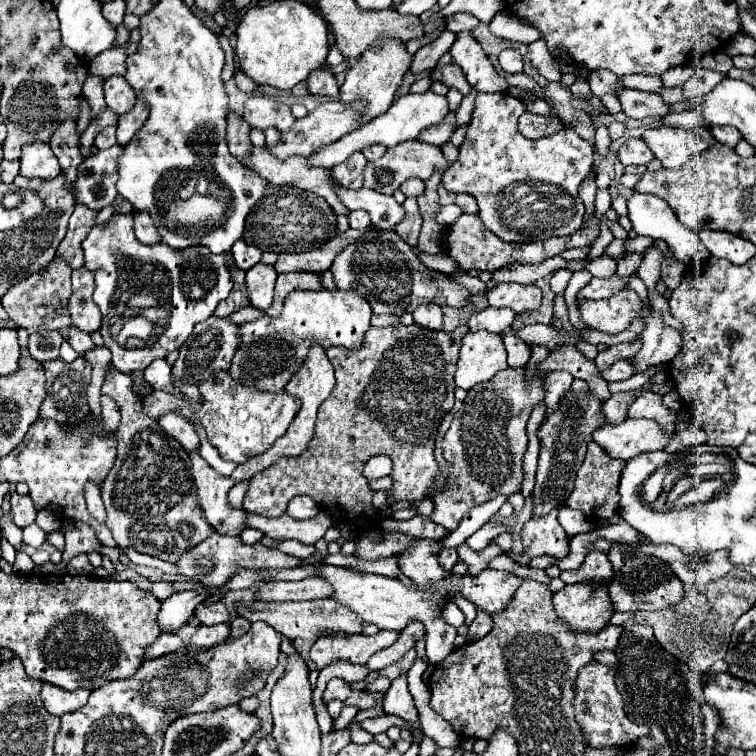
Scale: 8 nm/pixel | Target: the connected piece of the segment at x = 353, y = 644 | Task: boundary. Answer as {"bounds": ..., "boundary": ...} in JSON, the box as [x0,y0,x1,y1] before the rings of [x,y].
{"bounds":[310,630,400,670],"boundary":[[[380,630],[376,636],[354,634],[348,638],[338,636],[322,636],[310,650],[310,660],[322,670],[332,660],[346,660],[352,664],[366,664],[366,660],[378,650],[394,644],[400,632],[396,630]]]}

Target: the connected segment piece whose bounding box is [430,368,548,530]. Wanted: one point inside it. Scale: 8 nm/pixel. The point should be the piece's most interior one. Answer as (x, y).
(485, 444)

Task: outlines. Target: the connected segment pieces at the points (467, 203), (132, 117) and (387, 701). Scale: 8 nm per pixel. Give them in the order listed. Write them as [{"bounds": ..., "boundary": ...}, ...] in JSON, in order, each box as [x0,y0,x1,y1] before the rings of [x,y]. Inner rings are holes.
[{"bounds":[456,194,478,214],"boundary":[[[458,194],[458,196],[456,196],[456,204],[458,204],[464,212],[468,212],[468,214],[476,214],[476,212],[478,212],[478,204],[476,204],[474,196],[470,196],[470,194]]]},{"bounds":[116,100,148,146],"boundary":[[[138,100],[136,106],[128,114],[124,114],[124,116],[118,118],[118,130],[116,130],[118,144],[124,146],[126,142],[130,142],[132,136],[134,136],[134,132],[146,122],[146,118],[148,118],[148,106]]]},{"bounds":[384,676,424,744],"boundary":[[[400,676],[392,682],[390,690],[386,692],[386,698],[384,698],[384,710],[388,714],[394,714],[394,716],[400,716],[404,722],[412,724],[414,728],[414,734],[412,734],[412,740],[416,744],[422,742],[424,734],[420,730],[420,720],[418,720],[418,710],[414,706],[414,700],[412,700],[412,694],[408,692],[408,684],[406,684],[406,676]]]}]

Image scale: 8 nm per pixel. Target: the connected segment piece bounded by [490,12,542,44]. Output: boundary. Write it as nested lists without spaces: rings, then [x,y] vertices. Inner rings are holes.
[[[498,12],[494,16],[494,20],[490,22],[490,32],[506,40],[526,42],[526,44],[542,38],[542,34],[534,26],[524,26],[512,14],[504,14],[504,12]]]

